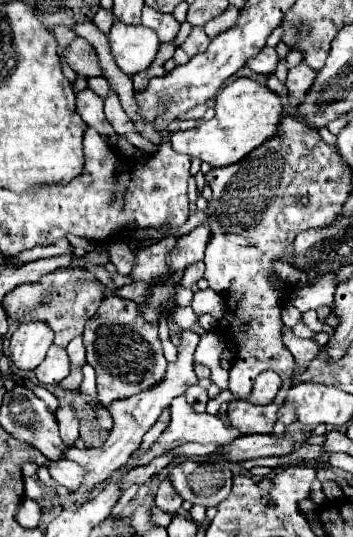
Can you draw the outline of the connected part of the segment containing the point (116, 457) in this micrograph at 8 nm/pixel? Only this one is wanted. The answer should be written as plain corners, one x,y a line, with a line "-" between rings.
184,329
180,331
180,345
176,347
178,349
178,357
176,361
168,363
168,369
166,369
166,375
162,381
158,381
156,385
140,391
138,395
134,397
128,397
128,399
120,399
120,401
112,401
106,409
110,411
112,419
114,419
114,427
110,431
110,437
106,439
106,443
98,449
66,449
62,455
66,459
74,459
78,461
80,465
88,467
88,477
84,481
84,485
78,489
78,491
72,491
72,501
76,505
80,505
82,497
86,495
88,489
92,489
98,481
104,481
106,477
112,475
114,469
120,469
122,465
126,465
128,457
132,455
132,451
136,451
136,447
140,445
142,441
142,435
156,423
156,419
160,417
160,413
170,407
172,399
176,399
178,395
182,395
188,387
196,385
198,383
198,377
194,373
194,351
198,347
198,341
200,341
200,335
190,331
190,329

